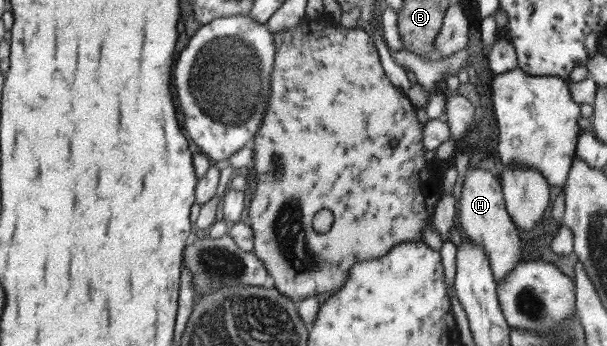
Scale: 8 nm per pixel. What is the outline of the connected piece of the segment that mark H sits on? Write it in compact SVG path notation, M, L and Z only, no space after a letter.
M476 161L471 164L461 184L458 216L462 234L478 244L486 254L495 282L502 279L511 267L523 261L523 245L519 243L521 238L507 214L499 178L479 168Z

